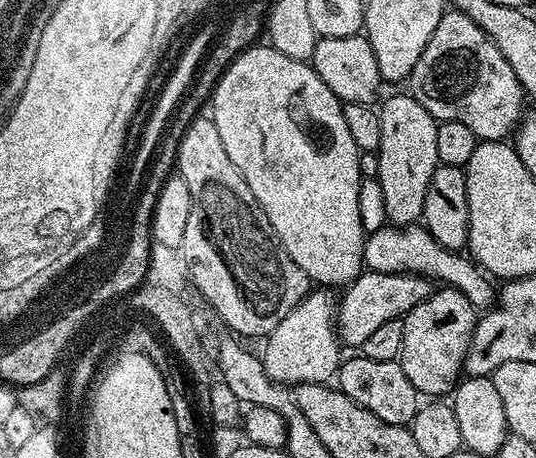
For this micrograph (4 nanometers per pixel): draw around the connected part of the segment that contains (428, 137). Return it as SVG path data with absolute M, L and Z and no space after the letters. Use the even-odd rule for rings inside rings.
M409 94L390 96L380 104L380 146L378 159L378 188L382 191L382 208L391 225L405 226L417 224L422 219L424 194L428 194L428 182L437 170L436 130L439 121L435 120L420 102Z

